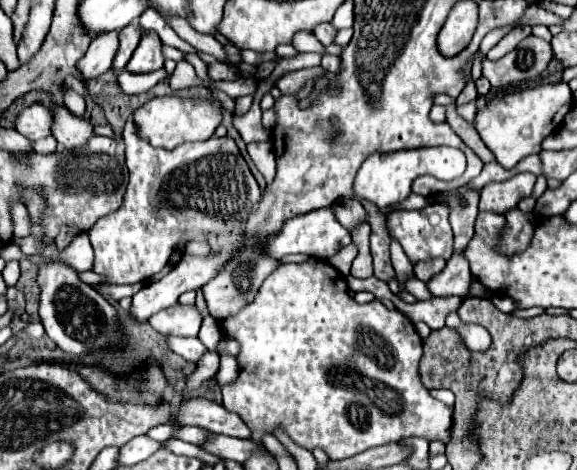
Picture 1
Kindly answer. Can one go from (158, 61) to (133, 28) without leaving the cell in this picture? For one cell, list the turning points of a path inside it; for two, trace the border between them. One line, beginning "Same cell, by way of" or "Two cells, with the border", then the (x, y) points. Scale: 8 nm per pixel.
Two cells, with the border (125, 70), (128, 61), (130, 61), (132, 55), (134, 54), (134, 51), (136, 50), (136, 47), (138, 47), (140, 41), (142, 40), (144, 31)

